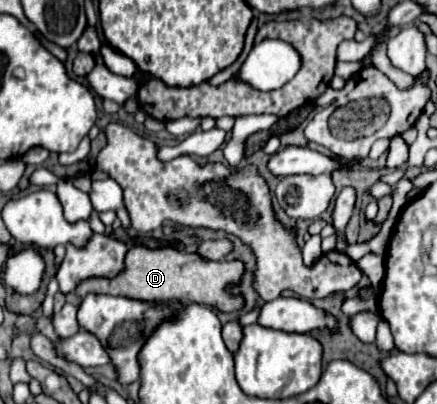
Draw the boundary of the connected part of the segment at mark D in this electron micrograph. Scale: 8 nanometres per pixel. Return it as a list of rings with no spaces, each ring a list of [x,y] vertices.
[[[134,245],[128,250],[124,260],[124,274],[116,278],[86,278],[76,286],[76,296],[86,296],[90,292],[96,294],[112,294],[112,296],[128,296],[138,300],[180,300],[180,302],[196,302],[214,306],[222,312],[232,312],[242,306],[242,300],[230,298],[224,288],[228,284],[238,282],[244,266],[242,262],[210,262],[200,258],[196,253],[187,253],[173,246],[150,249],[142,245]]]

